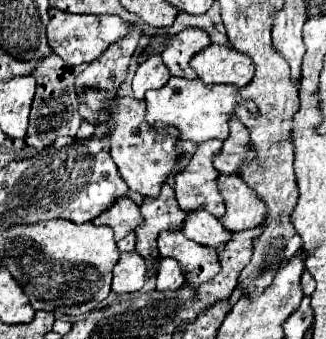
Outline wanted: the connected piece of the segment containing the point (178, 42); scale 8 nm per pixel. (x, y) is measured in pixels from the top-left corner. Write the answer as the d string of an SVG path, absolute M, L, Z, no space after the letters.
M190 27L180 31L178 35L172 35L170 45L164 49L162 59L166 67L170 69L172 77L184 77L184 79L196 79L196 71L190 67L192 55L200 53L204 47L210 45L210 37L206 31Z

